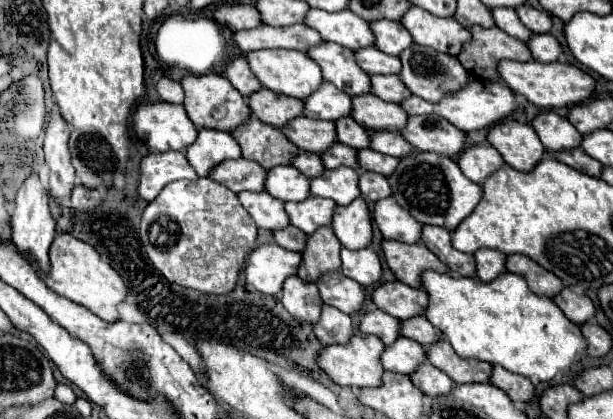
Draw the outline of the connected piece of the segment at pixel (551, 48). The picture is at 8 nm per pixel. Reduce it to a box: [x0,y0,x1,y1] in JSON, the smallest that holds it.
[528,33,562,63]

